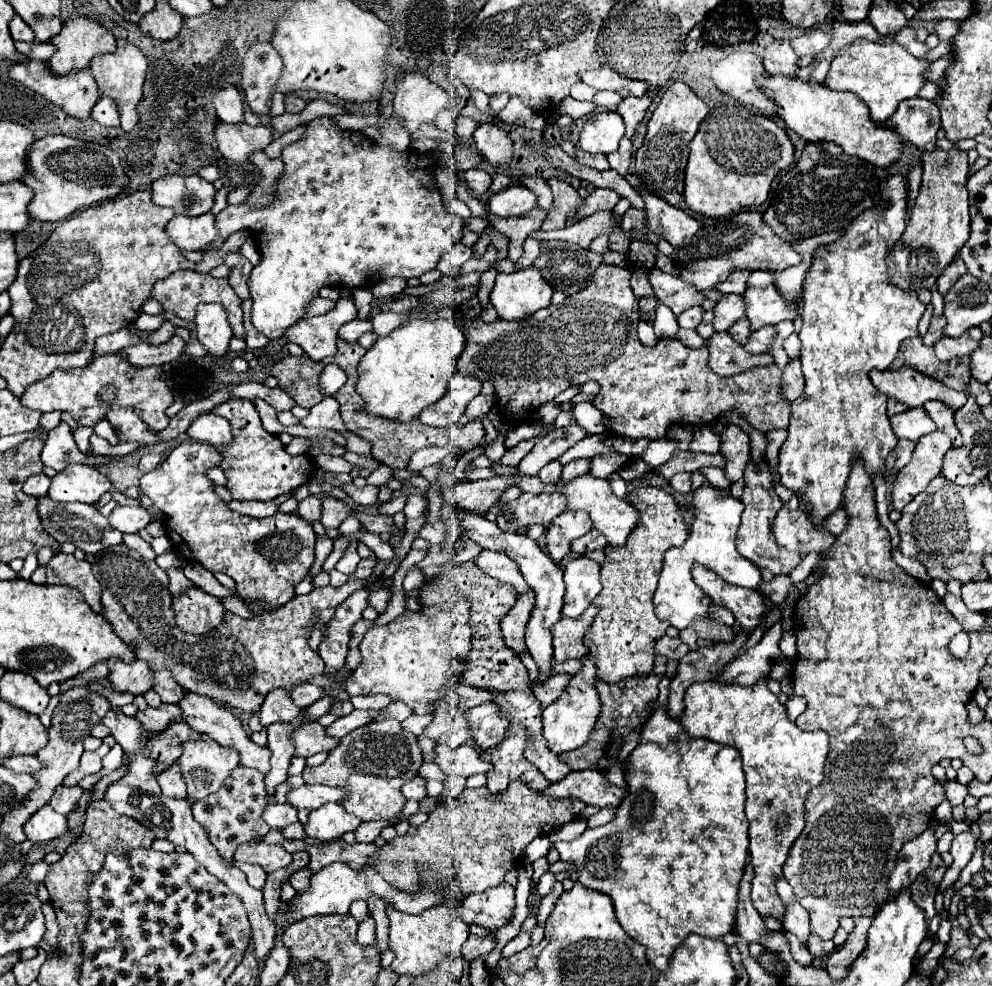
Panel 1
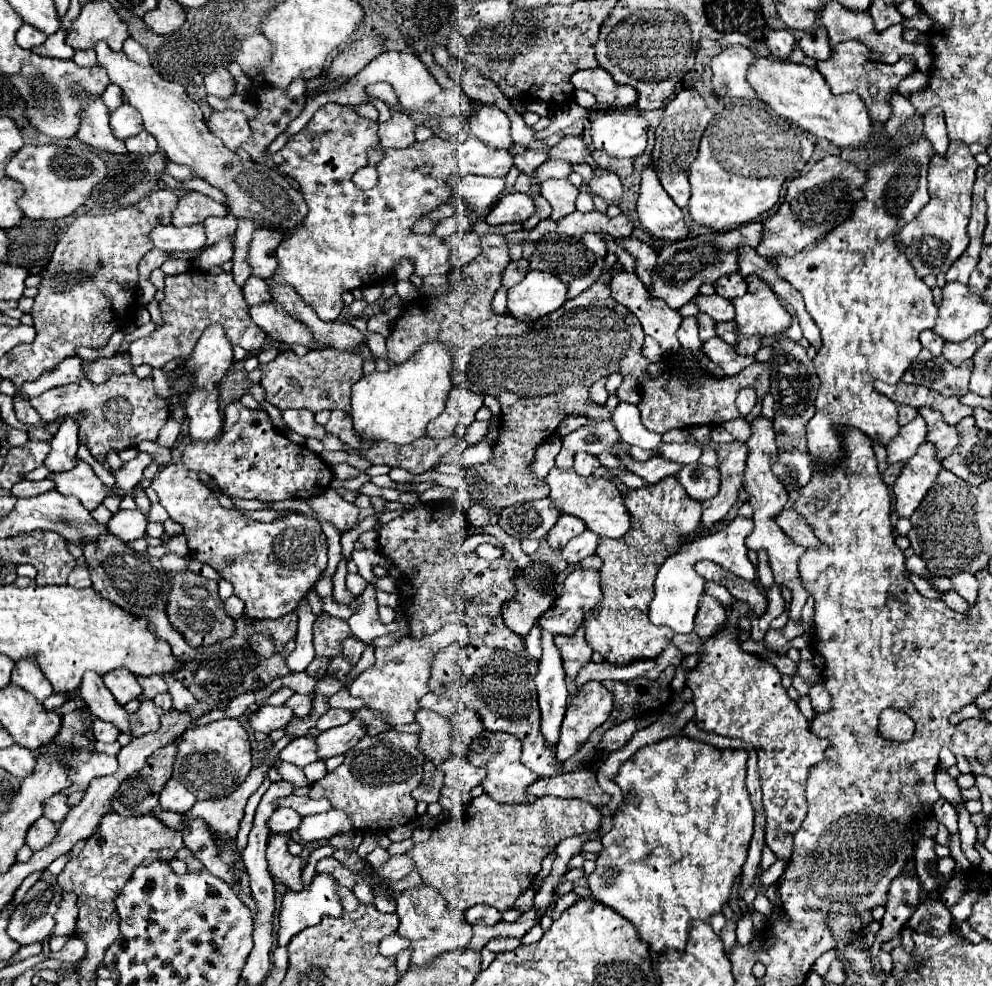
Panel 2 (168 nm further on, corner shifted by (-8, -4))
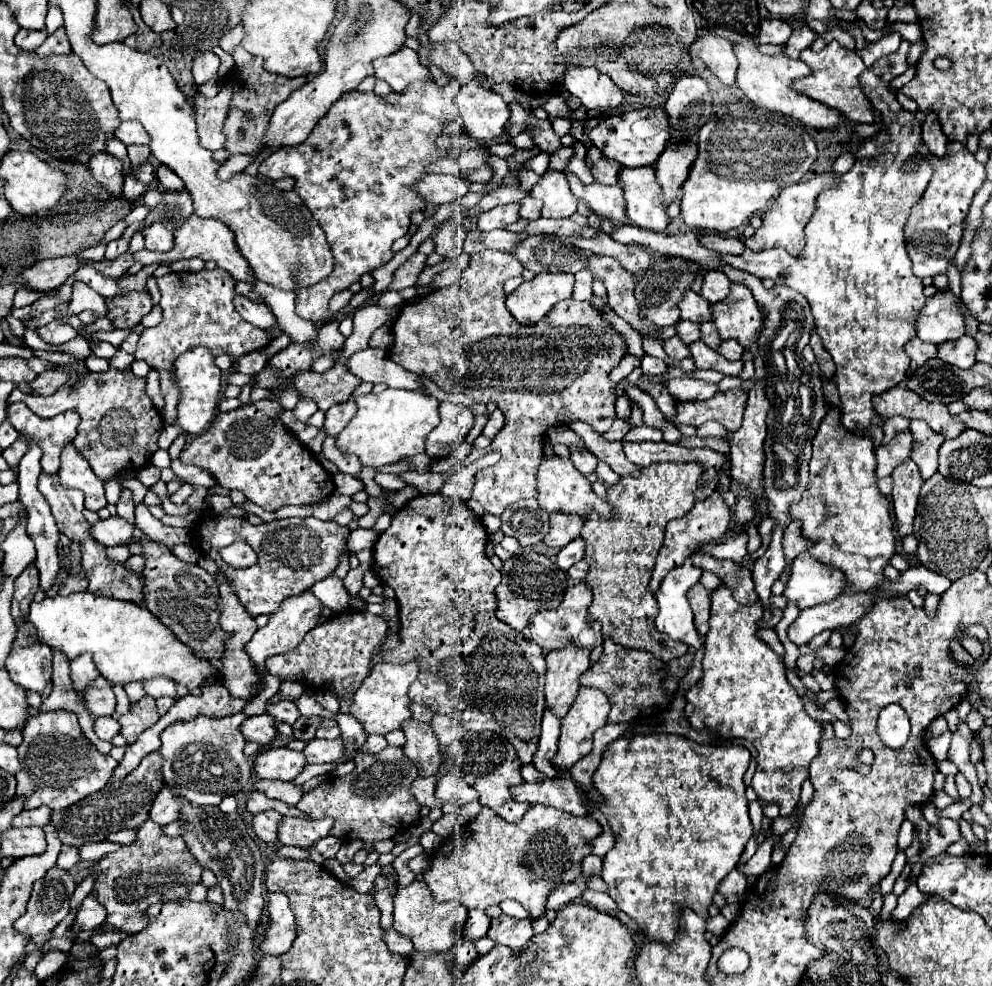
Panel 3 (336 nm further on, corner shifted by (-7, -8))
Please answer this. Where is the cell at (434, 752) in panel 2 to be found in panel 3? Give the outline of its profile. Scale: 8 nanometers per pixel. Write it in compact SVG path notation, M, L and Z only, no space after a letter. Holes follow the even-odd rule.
M405 720L401 730L407 738L403 752L419 768L419 776L433 776L439 770L441 752L435 734L431 734L431 726L417 720Z

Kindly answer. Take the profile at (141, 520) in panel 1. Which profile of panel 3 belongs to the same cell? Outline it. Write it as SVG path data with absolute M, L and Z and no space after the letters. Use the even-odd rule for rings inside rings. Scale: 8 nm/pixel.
M111 516L107 520L99 520L91 526L91 536L103 546L121 546L131 540L135 526L125 522L119 516Z

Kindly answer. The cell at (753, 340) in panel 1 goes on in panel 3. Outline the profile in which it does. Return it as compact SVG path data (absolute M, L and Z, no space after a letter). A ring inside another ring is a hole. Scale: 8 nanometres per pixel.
M723 340L721 346L717 348L719 354L723 354L727 360L741 360L741 354L743 354L743 346L735 340Z

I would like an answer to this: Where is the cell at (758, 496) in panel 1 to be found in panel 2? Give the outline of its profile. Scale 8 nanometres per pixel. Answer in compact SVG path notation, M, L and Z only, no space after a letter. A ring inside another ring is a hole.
M758 416L756 422L750 424L752 426L752 436L748 438L748 462L746 462L746 472L744 472L744 490L750 494L748 502L754 508L754 530L752 534L746 538L746 548L748 550L766 550L768 560L770 560L770 568L774 572L774 580L778 586L786 586L792 592L792 604L790 604L790 618L794 622L800 622L800 610L808 598L808 592L804 590L804 584L800 580L800 572L798 572L798 560L800 556L806 552L806 548L794 544L776 524L776 516L782 512L786 500L788 500L788 492L784 488L784 484L780 482L780 478L772 472L772 464L778 460L778 448L774 444L774 430L772 430L772 422Z

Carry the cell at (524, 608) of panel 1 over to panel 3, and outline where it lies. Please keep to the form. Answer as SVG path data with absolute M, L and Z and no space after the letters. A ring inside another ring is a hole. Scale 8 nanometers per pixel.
M521 550L519 554L505 560L501 568L501 576L503 580L495 590L495 598L497 598L495 614L519 632L529 624L529 618L535 612L557 608L567 590L567 574L559 570L559 566L553 564L545 554L539 554L535 550Z

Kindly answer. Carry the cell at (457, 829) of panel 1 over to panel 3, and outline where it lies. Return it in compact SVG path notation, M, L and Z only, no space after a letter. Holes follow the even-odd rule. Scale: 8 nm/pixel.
M539 804L531 806L527 814L515 824L505 822L501 816L497 816L489 808L483 808L473 822L465 824L465 832L459 838L447 840L441 846L441 850L431 860L431 868L425 872L425 884L429 886L437 902L457 900L467 908L479 908L479 910L487 910L489 906L495 906L507 898L513 898L519 904L523 904L525 910L529 912L529 918L535 920L545 914L547 896L553 888L561 884L571 884L577 876L581 876L583 872L581 862L587 854L591 854L589 844L601 832L603 828L593 816L577 818L549 806L539 806Z

